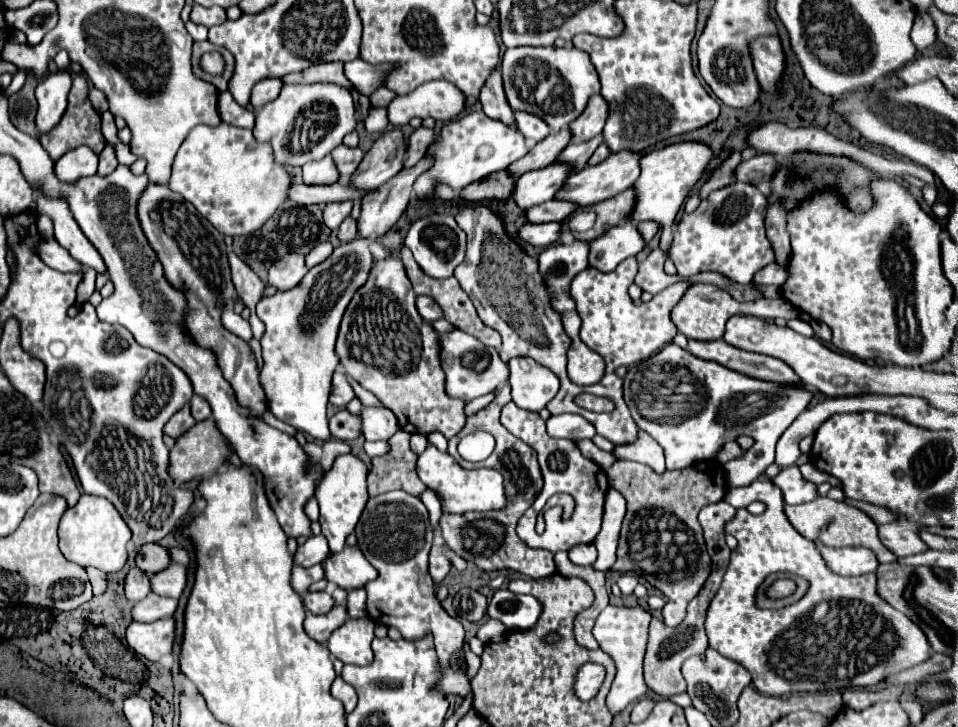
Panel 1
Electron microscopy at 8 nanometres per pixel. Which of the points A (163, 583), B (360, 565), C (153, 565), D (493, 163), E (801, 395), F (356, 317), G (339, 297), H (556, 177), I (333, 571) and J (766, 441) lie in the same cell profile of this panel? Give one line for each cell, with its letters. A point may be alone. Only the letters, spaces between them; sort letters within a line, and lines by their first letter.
A
B I
C
D
E J
F
G
H

